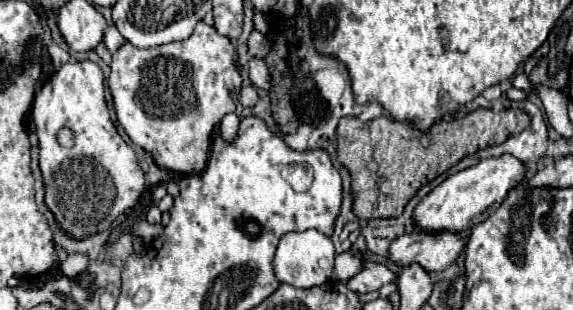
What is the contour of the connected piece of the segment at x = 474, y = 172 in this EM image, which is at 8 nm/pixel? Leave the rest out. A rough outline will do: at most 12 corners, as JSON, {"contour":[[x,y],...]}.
{"contour":[[513,155],[449,175],[415,207],[421,231],[467,231],[525,181]]}

